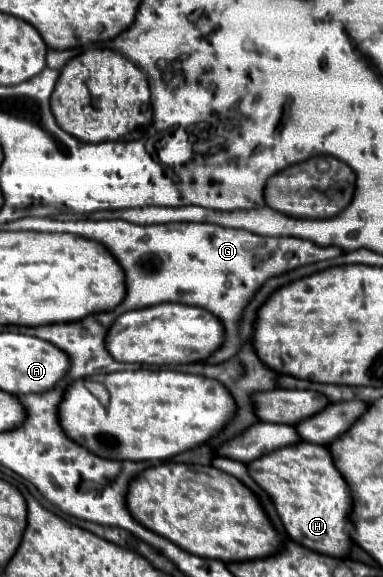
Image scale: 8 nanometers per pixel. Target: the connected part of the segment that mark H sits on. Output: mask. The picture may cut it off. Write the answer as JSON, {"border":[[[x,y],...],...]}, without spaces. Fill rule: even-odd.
{"border":[[[300,442],[282,450],[270,452],[248,464],[252,478],[270,494],[288,536],[320,554],[334,558],[348,558],[354,540],[348,534],[352,492],[348,482],[334,466],[328,446]]]}

